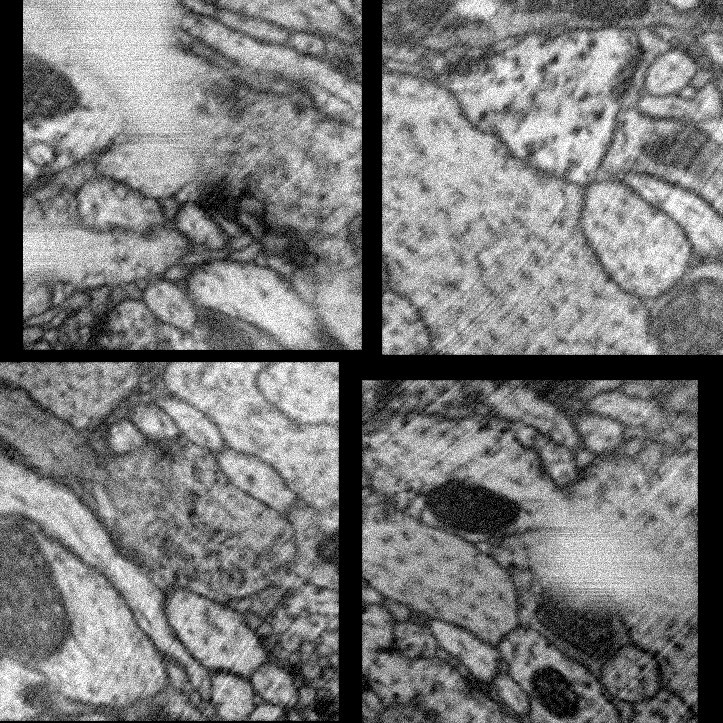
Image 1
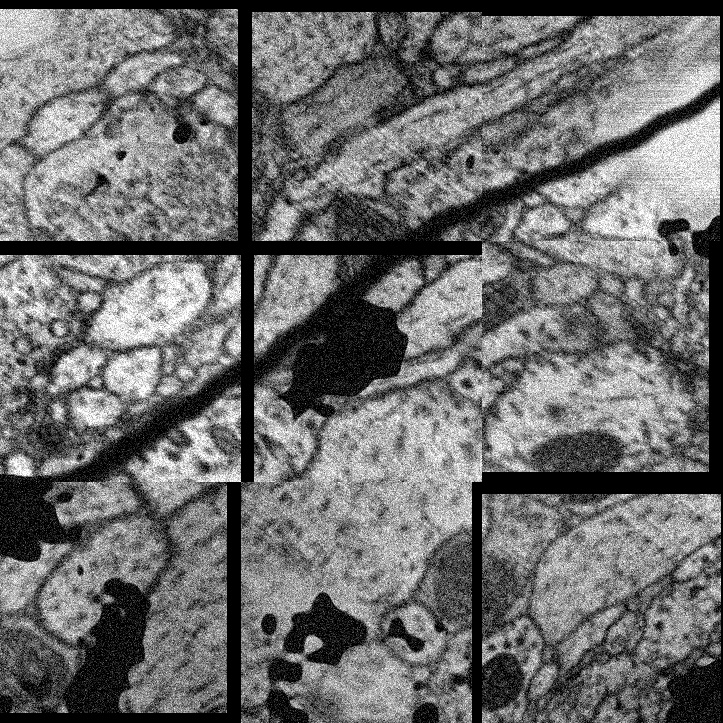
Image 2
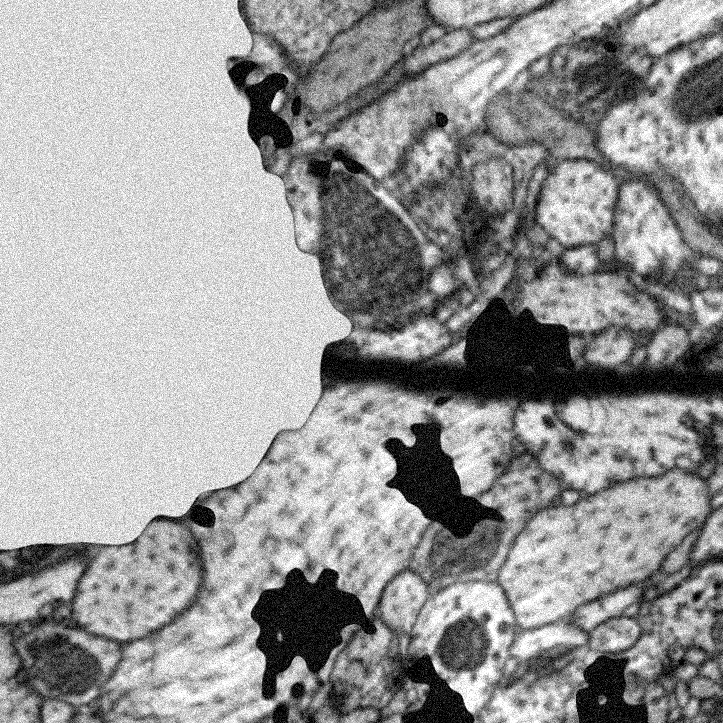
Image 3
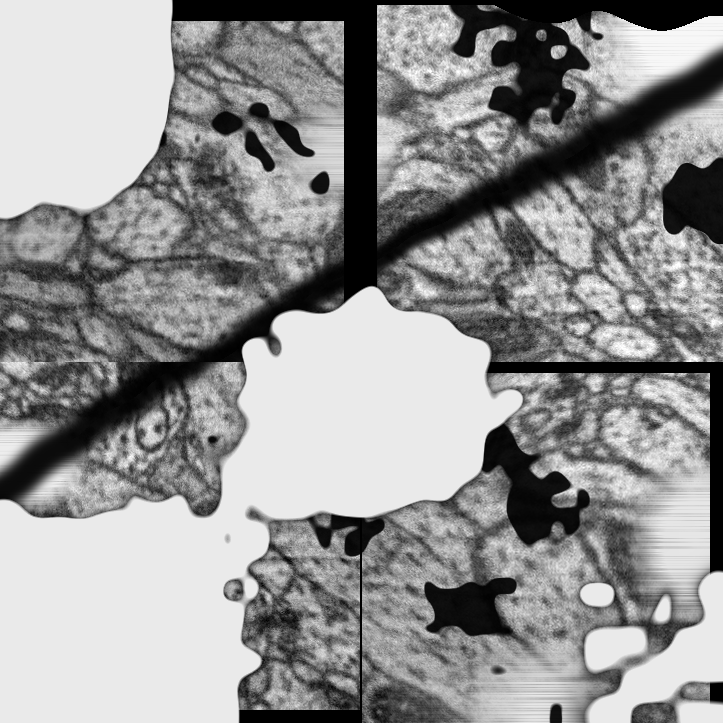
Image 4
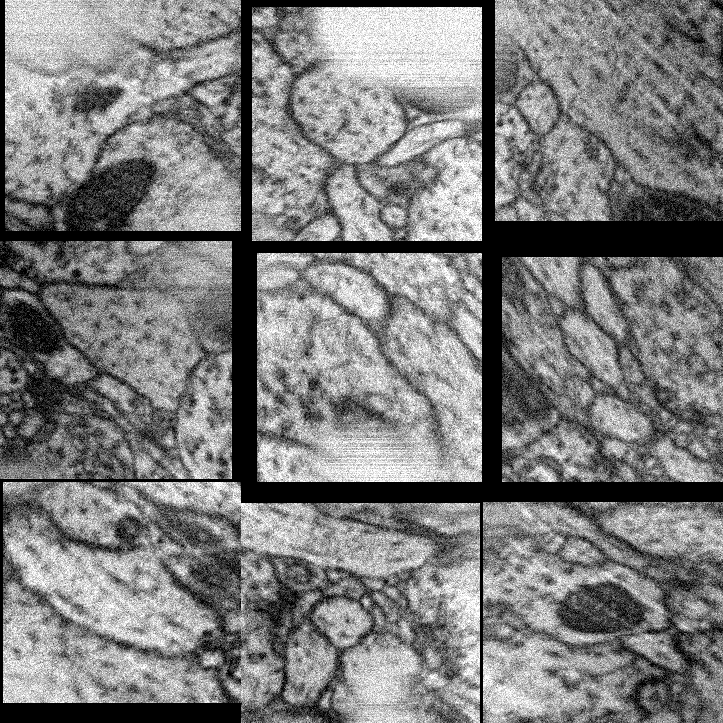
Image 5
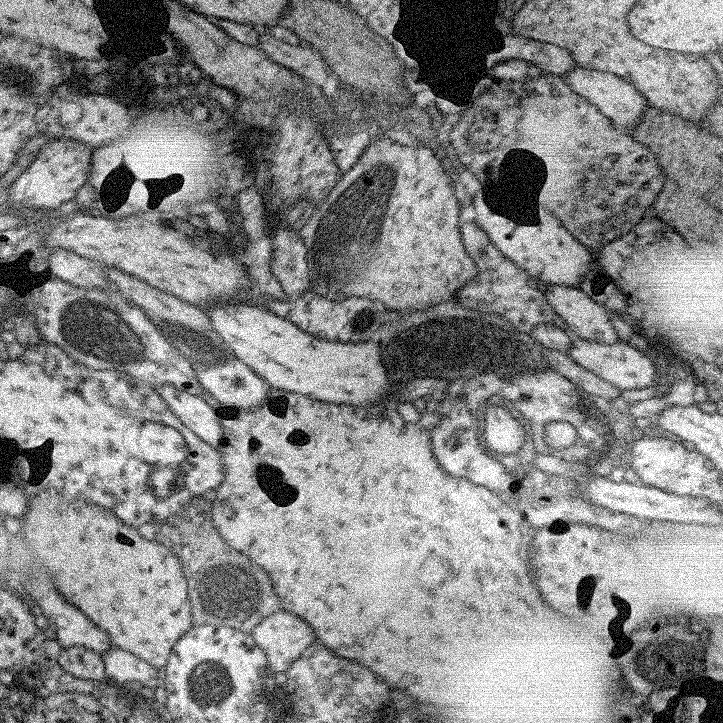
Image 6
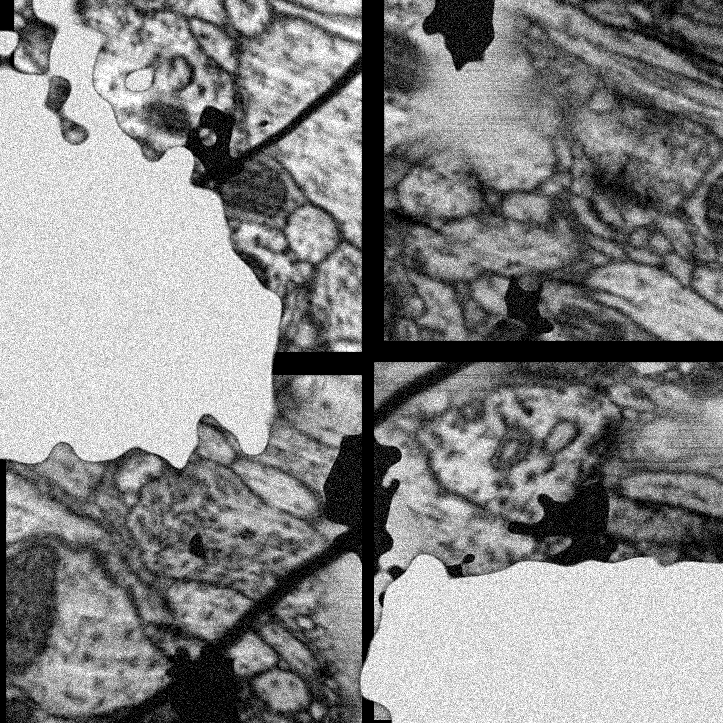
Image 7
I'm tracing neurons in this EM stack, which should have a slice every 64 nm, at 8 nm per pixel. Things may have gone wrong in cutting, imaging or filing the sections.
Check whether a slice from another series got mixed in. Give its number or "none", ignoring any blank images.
none

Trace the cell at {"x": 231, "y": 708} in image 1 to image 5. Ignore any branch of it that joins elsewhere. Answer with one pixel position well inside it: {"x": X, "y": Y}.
{"x": 596, "y": 353}

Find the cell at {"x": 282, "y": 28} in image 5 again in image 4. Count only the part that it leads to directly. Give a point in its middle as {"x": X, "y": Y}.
{"x": 476, "y": 494}

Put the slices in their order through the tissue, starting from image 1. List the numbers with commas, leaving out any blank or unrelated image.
1, 2, 7, 3, 6, 4, 5

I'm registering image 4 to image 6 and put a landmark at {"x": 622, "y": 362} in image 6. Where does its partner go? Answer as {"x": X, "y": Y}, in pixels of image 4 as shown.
{"x": 641, "y": 340}

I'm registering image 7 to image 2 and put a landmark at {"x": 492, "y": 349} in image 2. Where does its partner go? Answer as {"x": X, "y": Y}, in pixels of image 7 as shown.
{"x": 215, "y": 12}

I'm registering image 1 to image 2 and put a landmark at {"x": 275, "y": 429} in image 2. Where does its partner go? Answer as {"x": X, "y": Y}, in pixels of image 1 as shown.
{"x": 504, "y": 89}

